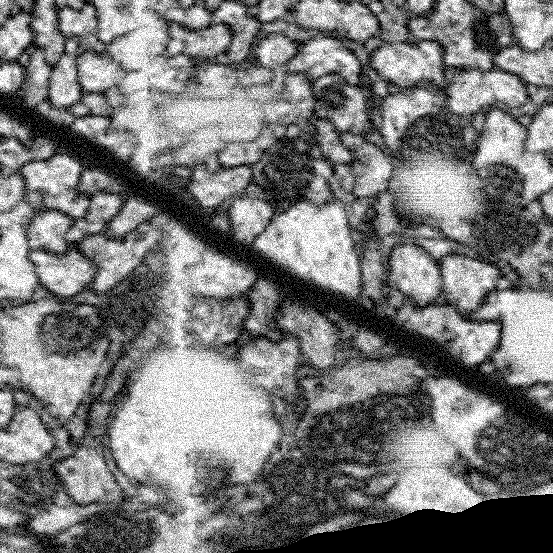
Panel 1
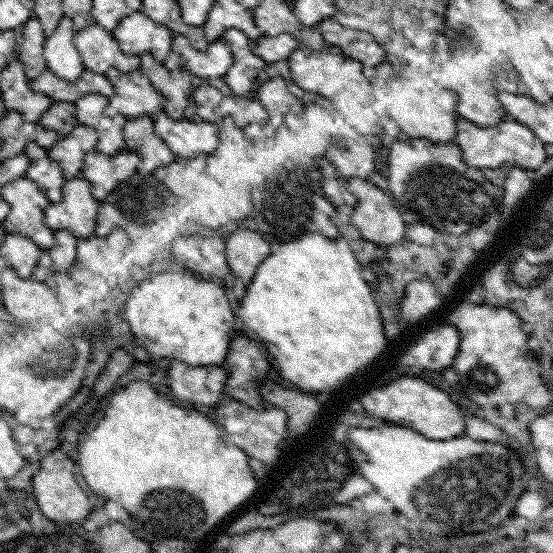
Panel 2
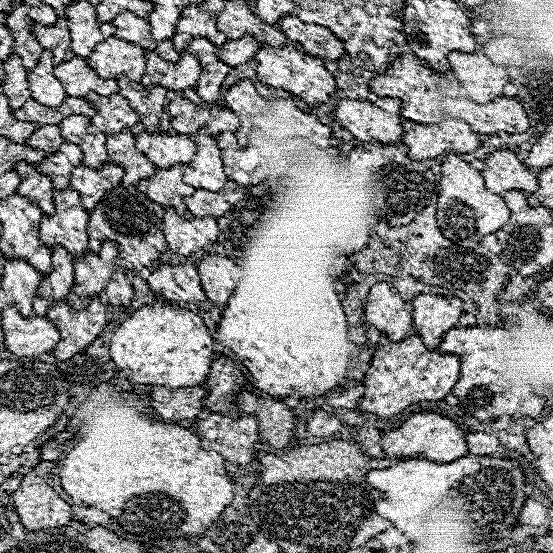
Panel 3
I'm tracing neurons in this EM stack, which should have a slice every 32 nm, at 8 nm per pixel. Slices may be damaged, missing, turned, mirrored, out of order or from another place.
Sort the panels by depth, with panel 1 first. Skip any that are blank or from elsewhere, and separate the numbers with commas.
1, 3, 2

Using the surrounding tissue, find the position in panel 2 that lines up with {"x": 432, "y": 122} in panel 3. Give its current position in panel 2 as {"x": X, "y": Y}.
{"x": 489, "y": 123}

